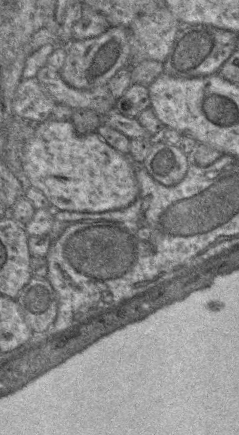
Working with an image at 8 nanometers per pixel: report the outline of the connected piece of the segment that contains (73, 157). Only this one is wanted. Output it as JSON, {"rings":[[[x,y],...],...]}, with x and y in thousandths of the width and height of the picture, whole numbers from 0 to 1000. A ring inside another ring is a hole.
{"rings":[[[197,274],[142,283],[142,306],[109,326],[92,382],[126,430],[172,439],[222,483],[414,490],[510,480],[565,462],[582,428],[565,405],[565,375],[448,331],[402,301],[335,303],[297,278]]]}

